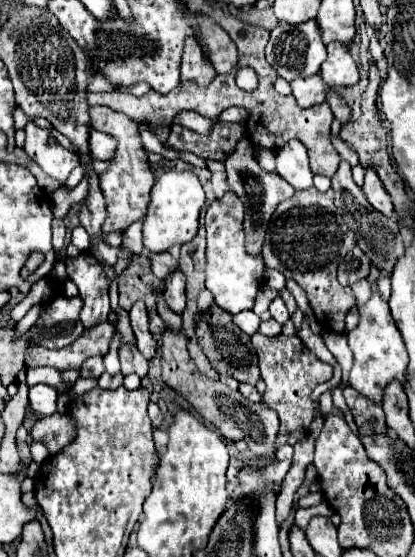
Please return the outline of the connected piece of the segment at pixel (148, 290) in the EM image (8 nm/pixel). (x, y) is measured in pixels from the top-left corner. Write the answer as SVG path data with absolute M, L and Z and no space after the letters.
M142 252L140 256L130 258L126 270L118 278L118 292L120 292L120 306L122 308L132 308L136 300L144 300L148 314L150 314L150 332L154 340L162 336L164 322L156 312L156 296L152 288L164 288L164 282L158 280L152 270L150 270L150 254Z

